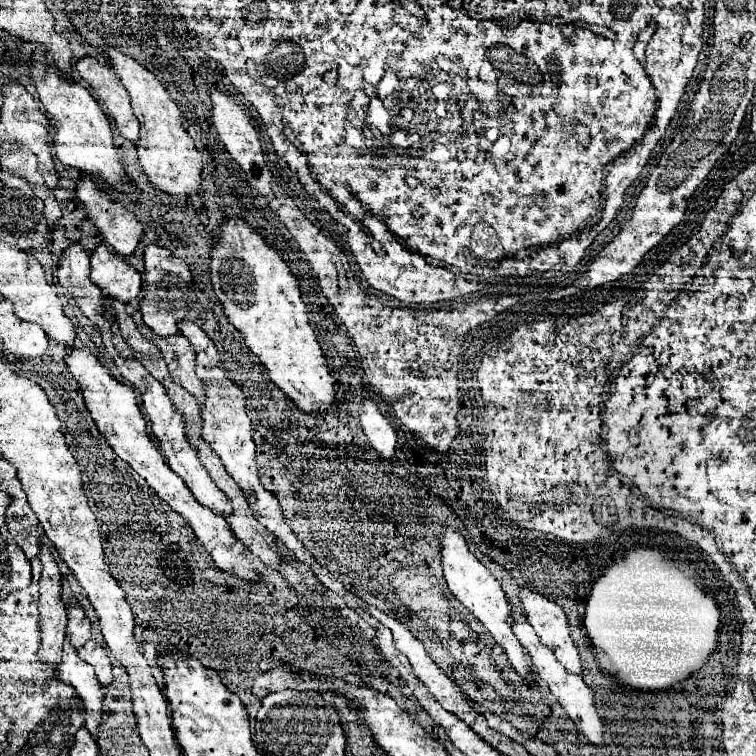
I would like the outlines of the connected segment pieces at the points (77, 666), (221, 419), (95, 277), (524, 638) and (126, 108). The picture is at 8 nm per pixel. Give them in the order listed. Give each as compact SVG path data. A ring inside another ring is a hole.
M65 638L63 642L63 660L59 666L59 680L63 680L65 684L71 684L77 694L81 696L83 704L85 704L85 726L91 732L93 738L97 738L99 732L99 724L101 724L101 716L103 716L103 686L99 684L93 666L85 664L75 648L71 646L69 638Z
M181 322L179 324L179 332L191 342L191 346L195 348L197 354L197 376L203 380L205 384L205 406L201 410L201 418L203 418L203 438L213 446L213 450L219 454L221 462L225 464L227 472L233 476L233 480L237 480L237 484L241 486L241 490L247 494L249 502L251 502L251 510L255 510L255 514L259 516L259 522L273 534L277 536L301 562L305 562L307 566L311 566L311 570L317 570L317 560L315 556L303 546L303 542L295 536L295 532L289 528L289 524L285 522L285 518L281 516L277 498L267 492L257 476L257 462L255 462L255 442L253 442L253 432L251 432L251 422L247 416L247 406L245 406L245 396L241 392L241 388L229 378L229 372L225 370L221 356L213 344L213 340L193 322Z
M99 244L91 254L91 280L107 292L107 296L121 302L137 298L141 290L139 272L103 244Z
M511 618L511 624L513 624L515 636L519 638L519 642L523 644L523 648L525 648L525 650L529 652L529 656L531 656L531 664L533 664L531 666L534 673L537 674L540 684L543 687L549 688L553 696L557 698L557 702L565 708L565 712L569 714L569 718L577 724L579 732L589 740L589 744L601 746L601 744L603 744L603 732L601 732L601 720L599 720L597 708L595 708L595 694L593 694L593 690L591 690L579 676L569 674L569 672L563 668L563 664L557 662L555 654L553 654L547 646L543 646L543 644L539 642L539 636L533 632L533 628L531 628L529 622L515 622L515 620Z
M91 56L77 60L75 68L81 74L81 78L93 88L93 92L109 112L121 136L125 136L131 142L137 142L139 122L133 114L129 94L121 84L121 78L113 72L113 68L109 64L101 64L97 58L91 58Z

